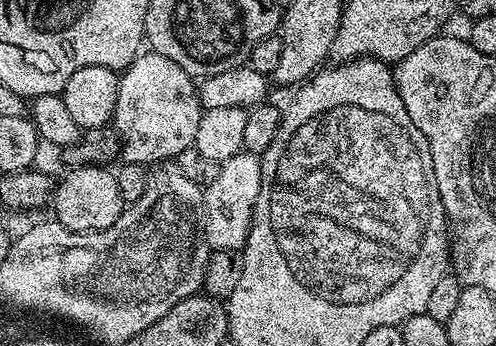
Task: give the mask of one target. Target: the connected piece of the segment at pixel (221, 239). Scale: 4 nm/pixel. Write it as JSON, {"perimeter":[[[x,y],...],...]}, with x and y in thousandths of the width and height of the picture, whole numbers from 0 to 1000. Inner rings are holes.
{"perimeter":[[[488,439],[442,477],[442,509],[411,540],[403,616],[409,621],[413,699],[429,723],[484,725],[492,714],[510,645],[510,604],[526,540],[526,460],[516,445]]]}

